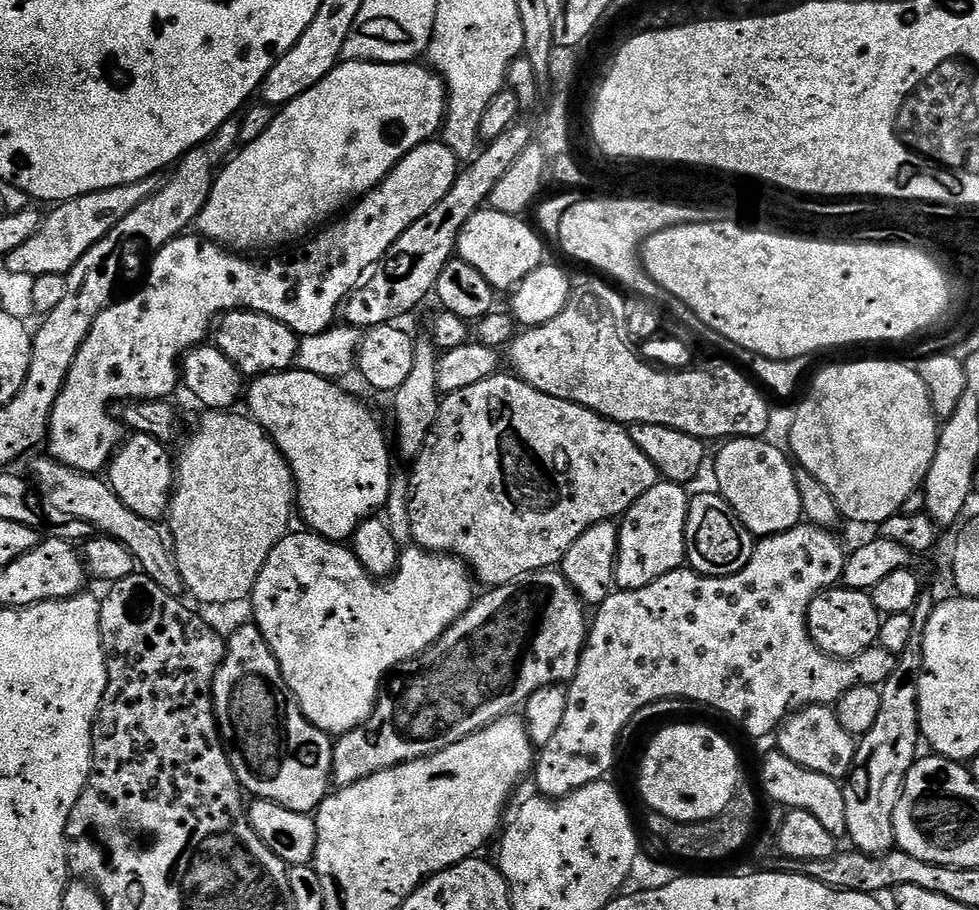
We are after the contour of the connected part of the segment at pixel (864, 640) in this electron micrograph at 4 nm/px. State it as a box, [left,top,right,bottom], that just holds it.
[808,586,882,660]

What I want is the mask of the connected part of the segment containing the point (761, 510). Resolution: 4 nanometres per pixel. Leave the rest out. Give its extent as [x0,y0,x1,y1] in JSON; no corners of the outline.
[715,438,804,538]

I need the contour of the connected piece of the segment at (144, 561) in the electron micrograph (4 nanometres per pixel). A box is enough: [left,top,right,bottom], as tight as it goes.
[32,454,185,596]

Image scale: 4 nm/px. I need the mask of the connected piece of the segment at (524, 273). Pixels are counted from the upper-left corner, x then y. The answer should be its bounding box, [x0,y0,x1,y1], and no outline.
[456,206,546,290]

